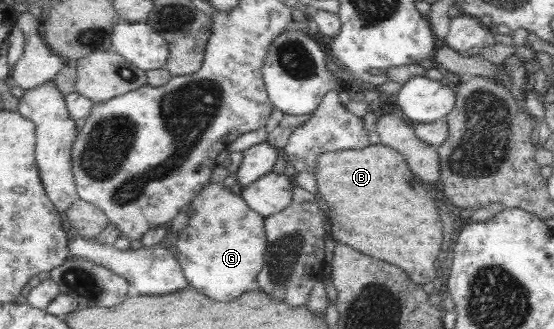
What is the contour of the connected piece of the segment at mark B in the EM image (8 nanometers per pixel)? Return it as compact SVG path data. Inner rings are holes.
M377 144L365 149L344 149L323 154L319 158L315 180L318 193L330 207L334 240L354 246L356 250L374 256L374 259L401 267L413 283L424 285L432 282L436 273L441 273L434 267L434 261L442 245L442 223L434 201L420 185L422 181L416 179L408 169L404 156L393 148Z

